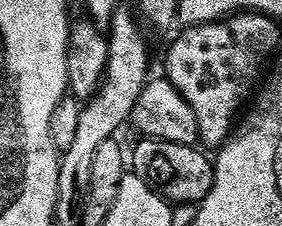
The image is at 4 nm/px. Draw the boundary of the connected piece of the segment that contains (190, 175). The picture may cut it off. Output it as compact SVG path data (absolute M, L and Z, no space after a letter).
M145 138L131 150L131 170L174 207L189 206L192 202L200 204L211 192L215 169L211 158L200 152L205 153L197 146L157 142L154 138Z

